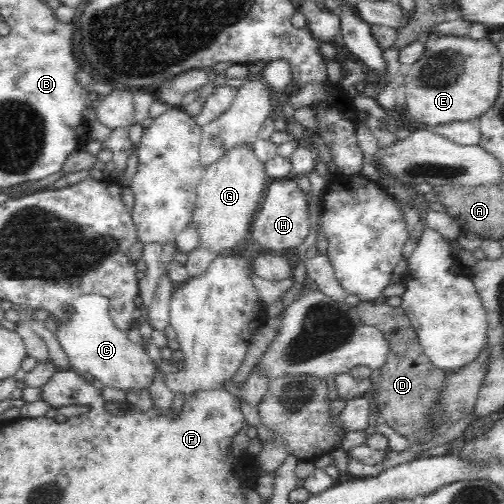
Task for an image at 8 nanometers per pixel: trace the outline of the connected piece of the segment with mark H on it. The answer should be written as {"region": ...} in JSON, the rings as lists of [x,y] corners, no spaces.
{"region":[[[295,178],[271,180],[251,222],[252,240],[274,253],[300,246],[310,232],[309,195],[296,185]]]}

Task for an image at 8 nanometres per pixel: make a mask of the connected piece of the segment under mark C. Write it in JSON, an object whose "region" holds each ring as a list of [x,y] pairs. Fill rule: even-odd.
{"region":[[[83,294],[72,302],[74,315],[68,322],[58,324],[56,339],[68,355],[71,371],[100,381],[104,387],[130,391],[150,391],[159,364],[149,358],[147,352],[127,338],[126,331],[115,328],[109,316],[108,298],[100,294]]]}

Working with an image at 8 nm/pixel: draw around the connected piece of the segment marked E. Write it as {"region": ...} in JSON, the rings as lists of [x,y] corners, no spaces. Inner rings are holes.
{"region":[[[434,35],[425,42],[424,54],[404,76],[405,113],[437,127],[477,119],[494,107],[501,87],[501,54],[488,37],[477,40]]]}

